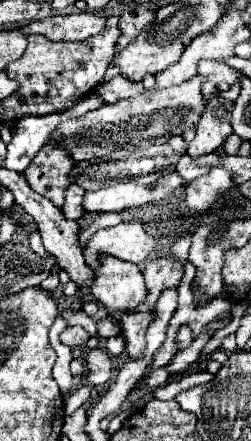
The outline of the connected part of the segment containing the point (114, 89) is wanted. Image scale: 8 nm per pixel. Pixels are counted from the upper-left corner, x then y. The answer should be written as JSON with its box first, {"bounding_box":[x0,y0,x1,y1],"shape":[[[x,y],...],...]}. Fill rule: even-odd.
{"bounding_box":[96,75,144,105],"shape":[[[116,75],[110,81],[104,81],[96,87],[96,93],[100,93],[104,105],[116,103],[118,99],[124,99],[124,97],[134,97],[142,91],[144,91],[142,83],[132,83],[132,81],[124,79],[122,75]]]}

